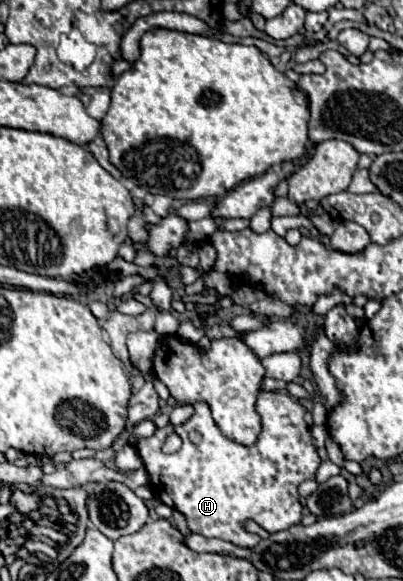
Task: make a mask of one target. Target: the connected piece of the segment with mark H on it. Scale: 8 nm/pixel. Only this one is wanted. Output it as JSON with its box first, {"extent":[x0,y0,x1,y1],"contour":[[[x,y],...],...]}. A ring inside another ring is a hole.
{"extent":[133,391,321,549],"contour":[[[263,391],[257,399],[257,411],[263,421],[263,431],[253,447],[243,447],[225,439],[213,425],[207,403],[197,403],[193,417],[183,425],[169,423],[167,427],[157,429],[153,437],[141,437],[133,443],[147,469],[153,495],[167,507],[181,511],[193,533],[199,531],[205,537],[217,537],[247,549],[261,540],[260,536],[245,529],[245,521],[249,519],[267,533],[277,533],[301,523],[303,507],[299,503],[297,487],[307,479],[315,479],[321,463],[321,457],[313,447],[311,429],[303,419],[307,409],[297,399],[281,391]],[[173,431],[179,433],[183,445],[177,453],[165,455],[161,451],[163,439]],[[191,431],[201,435],[199,443],[189,439]]]}

